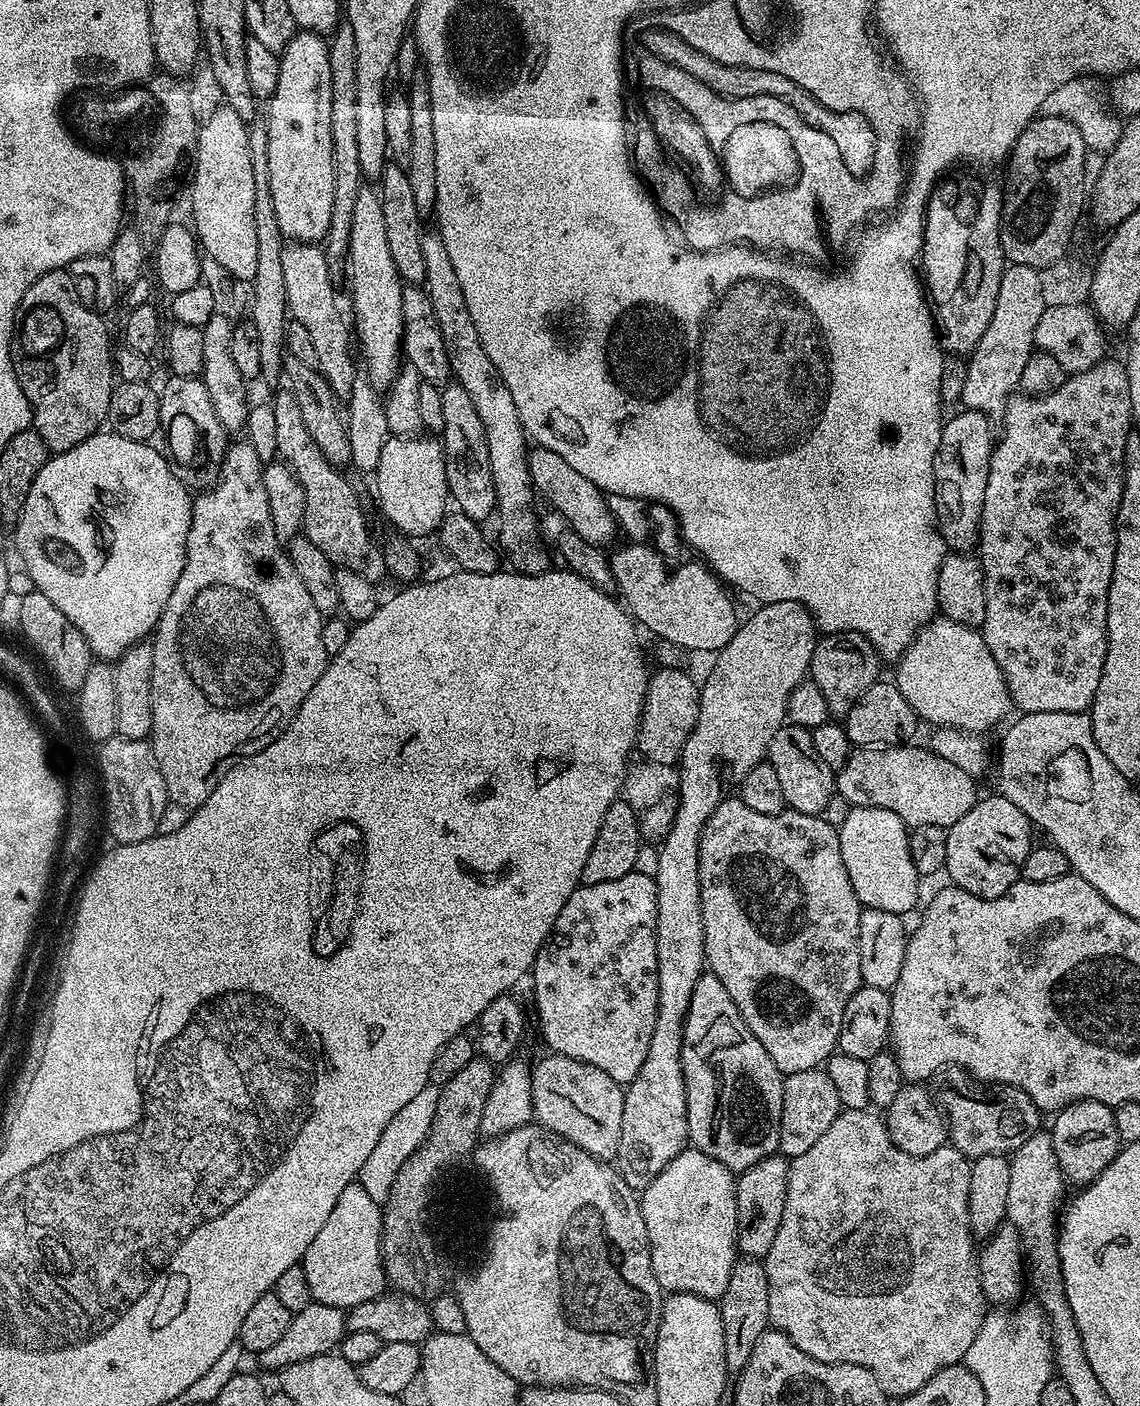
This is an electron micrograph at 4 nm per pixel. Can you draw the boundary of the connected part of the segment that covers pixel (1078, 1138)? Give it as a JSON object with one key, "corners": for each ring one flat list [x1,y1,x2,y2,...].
{"corners":[[1079,1100,1060,1109,1053,1120,1056,1121,1050,1127,1050,1135,1054,1142,1054,1158,1058,1158,1060,1173,1069,1185,1092,1183,1120,1153,1122,1142,1118,1138,1118,1126,1114,1126,1114,1108,1111,1104]]}

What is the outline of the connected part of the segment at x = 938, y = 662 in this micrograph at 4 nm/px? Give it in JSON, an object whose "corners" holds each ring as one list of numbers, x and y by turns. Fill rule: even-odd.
{"corners":[[933,618,921,628,895,668,896,689,910,702,917,717,944,727,933,734,928,746,960,770,979,775,986,762,986,746,970,732,984,732,994,727,1008,708,1013,707,1002,670,994,662,994,654,990,654,983,635,953,620]]}

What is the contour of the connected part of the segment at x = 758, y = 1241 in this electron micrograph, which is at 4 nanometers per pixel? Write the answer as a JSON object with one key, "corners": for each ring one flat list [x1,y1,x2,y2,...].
{"corners":[[777,1154,754,1162,736,1180,736,1246,744,1258,767,1256,778,1226,782,1226,782,1210,786,1206,786,1182,788,1181,788,1160]]}

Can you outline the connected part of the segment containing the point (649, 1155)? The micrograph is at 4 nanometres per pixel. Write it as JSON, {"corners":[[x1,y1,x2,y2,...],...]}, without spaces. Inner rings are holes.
{"corners":[[770,602,769,604,760,604,757,607,757,612,749,618,748,621,741,623,736,629,734,638,730,638,730,642,726,642,726,646,721,648,719,652,715,653,712,664,712,669,708,672,708,677,702,680,700,684,700,705,698,706,698,722,694,726,694,730,690,734,690,738,686,738,686,746,682,750,680,759,678,761,678,793,680,792,680,801,675,801,675,816,669,832,666,833,663,840,659,841,658,847,660,853,658,854,658,874,656,875,656,953,658,954,658,1018,654,1022,654,1038,650,1038,650,1050,646,1050,646,1062,642,1062,642,1070,638,1070,638,1074,631,1080,627,1086,624,1094,624,1105,622,1106,622,1138,618,1138,618,1150,614,1157,615,1167,618,1169,620,1177,622,1177,633,1190,643,1190,650,1186,650,1182,654,1182,654,1178,658,1178,658,1174,662,1174,662,1170,666,1170,666,1166,670,1166,670,1162,674,1162,674,1158,678,1158,678,1154,685,1151,686,1145,689,1143,688,1139,688,1123,686,1122,686,1086,684,1085,684,1075,682,1074,682,1062,680,1061,680,1051,682,1050,682,1034,684,1033,684,1019,688,1013,690,1006,690,998,694,994,694,986,698,984,698,978,705,975,706,961,704,958,704,927,702,926,702,890,700,889,700,879,698,878,698,846,702,838,702,830,706,826,706,822,710,818,710,814,714,814,714,810,718,810,718,806,728,797,733,795,734,790,739,789,742,778,746,778,746,774,750,774,750,770,754,770,754,766,758,766,768,755,768,747,774,738,774,734,778,734,778,730,783,728,786,723,787,714,787,700,790,698,791,692,799,686,800,683,806,680,812,666,812,655,814,654,814,646,818,639,818,629,816,622,812,615,809,614,807,608,801,606,798,602]]}

